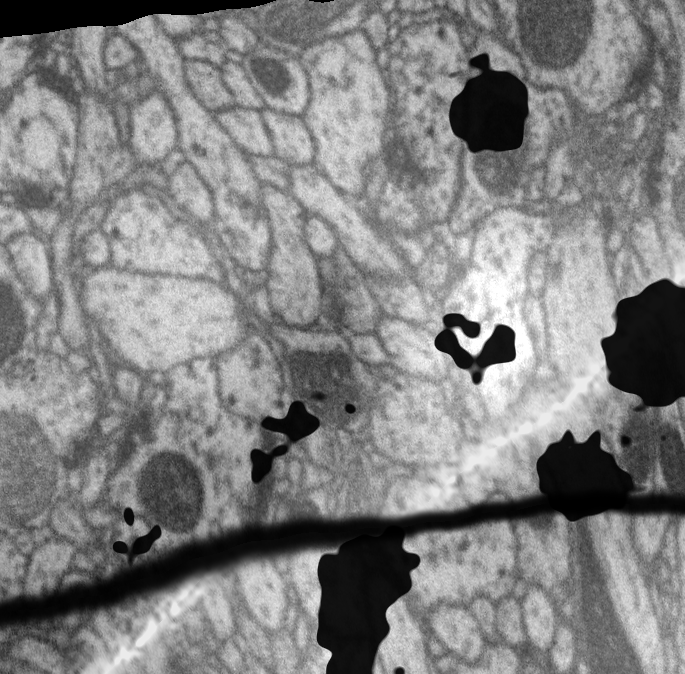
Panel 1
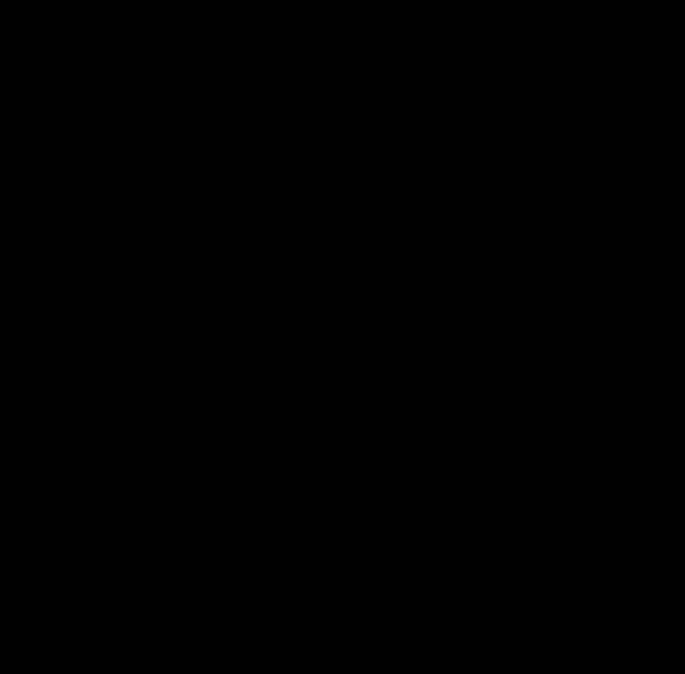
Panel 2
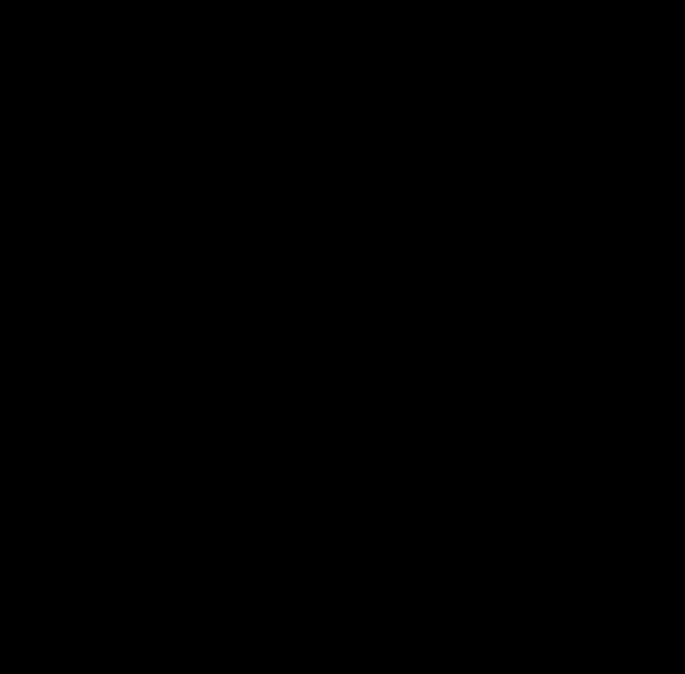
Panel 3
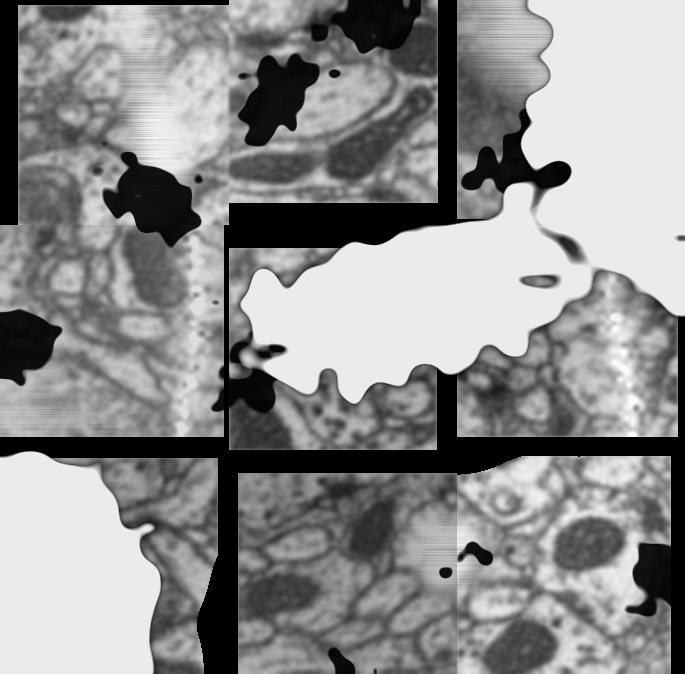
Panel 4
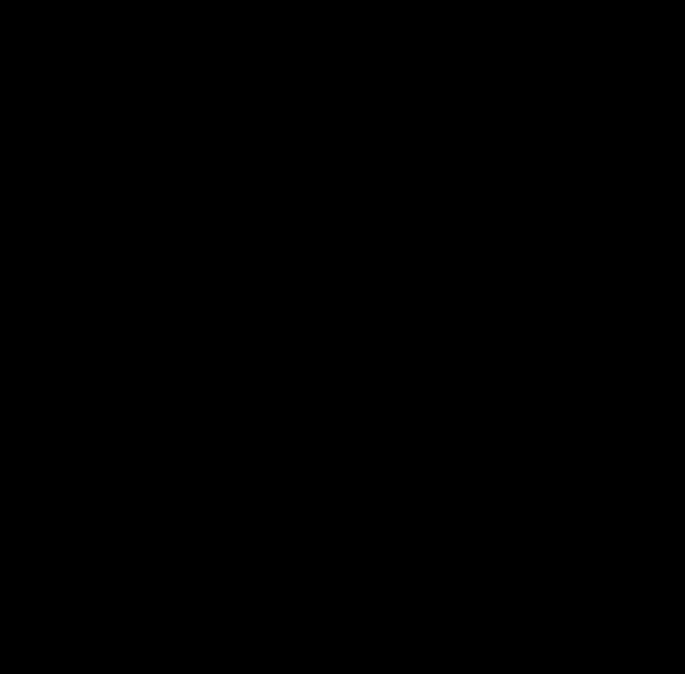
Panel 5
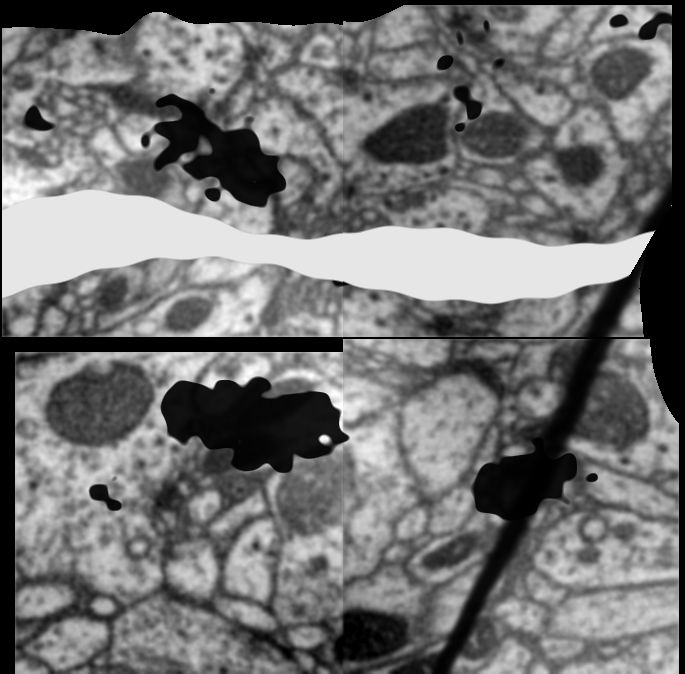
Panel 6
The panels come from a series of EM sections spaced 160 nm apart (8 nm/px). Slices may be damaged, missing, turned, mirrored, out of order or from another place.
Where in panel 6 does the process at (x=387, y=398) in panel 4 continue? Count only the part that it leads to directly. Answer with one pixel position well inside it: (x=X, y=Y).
(x=493, y=131)

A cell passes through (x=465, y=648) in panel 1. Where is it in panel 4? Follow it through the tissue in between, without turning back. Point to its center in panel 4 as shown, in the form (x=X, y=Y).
(x=96, y=231)

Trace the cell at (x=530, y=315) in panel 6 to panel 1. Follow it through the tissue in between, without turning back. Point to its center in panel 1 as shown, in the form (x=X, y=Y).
(x=186, y=187)

